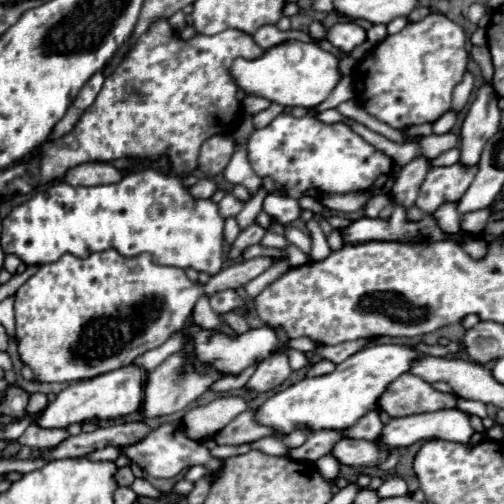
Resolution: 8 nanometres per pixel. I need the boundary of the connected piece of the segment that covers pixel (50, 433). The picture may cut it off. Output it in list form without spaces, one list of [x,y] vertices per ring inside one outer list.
[[[32,422],[26,432],[18,438],[18,442],[30,448],[54,448],[56,444],[60,444],[60,440],[64,440],[64,436],[68,436],[64,428],[42,428]]]

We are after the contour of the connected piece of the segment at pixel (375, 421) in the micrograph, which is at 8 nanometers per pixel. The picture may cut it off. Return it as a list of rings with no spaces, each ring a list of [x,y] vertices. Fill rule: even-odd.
[[[368,412],[368,416],[364,416],[364,420],[358,420],[348,432],[344,432],[344,436],[376,440],[376,436],[380,434],[380,428],[382,428],[382,420],[378,412]]]

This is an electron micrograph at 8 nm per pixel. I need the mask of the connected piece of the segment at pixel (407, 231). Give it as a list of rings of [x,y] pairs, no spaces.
[[[394,206],[394,214],[388,220],[382,218],[362,218],[352,222],[348,230],[340,230],[346,244],[360,244],[368,240],[400,240],[410,242],[416,232],[424,232],[428,240],[448,238],[436,228],[436,220],[432,216],[424,216],[420,222],[408,222],[406,210],[402,206]]]

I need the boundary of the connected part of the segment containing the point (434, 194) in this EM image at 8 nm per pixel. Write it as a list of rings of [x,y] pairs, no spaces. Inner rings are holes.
[[[464,164],[431,167],[420,188],[416,206],[426,214],[432,214],[442,202],[460,200],[460,196],[464,196],[464,192],[472,184],[476,172],[478,166],[464,166]]]

